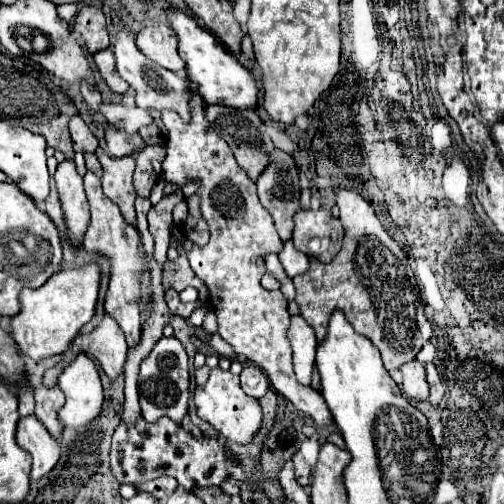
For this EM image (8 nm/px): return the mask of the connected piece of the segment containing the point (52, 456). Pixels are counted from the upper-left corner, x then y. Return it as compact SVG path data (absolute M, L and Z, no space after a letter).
M34 415L20 417L16 429L16 443L22 445L22 449L32 455L32 471L30 471L32 481L50 473L60 459L58 441L46 431L46 427Z

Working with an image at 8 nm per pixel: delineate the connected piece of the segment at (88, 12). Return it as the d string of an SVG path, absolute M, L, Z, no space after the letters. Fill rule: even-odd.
M84 5L74 21L74 31L82 37L86 43L88 53L102 51L108 47L108 29L106 29L106 17L98 7Z

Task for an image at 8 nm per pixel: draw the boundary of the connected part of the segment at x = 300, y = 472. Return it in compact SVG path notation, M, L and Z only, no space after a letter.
M296 453L296 455L292 457L292 461L294 461L294 465L296 465L296 477L298 477L298 481L300 481L302 485L308 485L308 481L310 481L310 465L304 461L302 453Z

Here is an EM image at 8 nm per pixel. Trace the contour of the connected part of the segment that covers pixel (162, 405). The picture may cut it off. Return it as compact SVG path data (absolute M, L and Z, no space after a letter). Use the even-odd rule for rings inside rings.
M160 337L150 355L140 363L138 393L140 393L142 417L150 423L164 415L180 423L182 417L188 413L188 397L190 397L188 355L176 337Z

